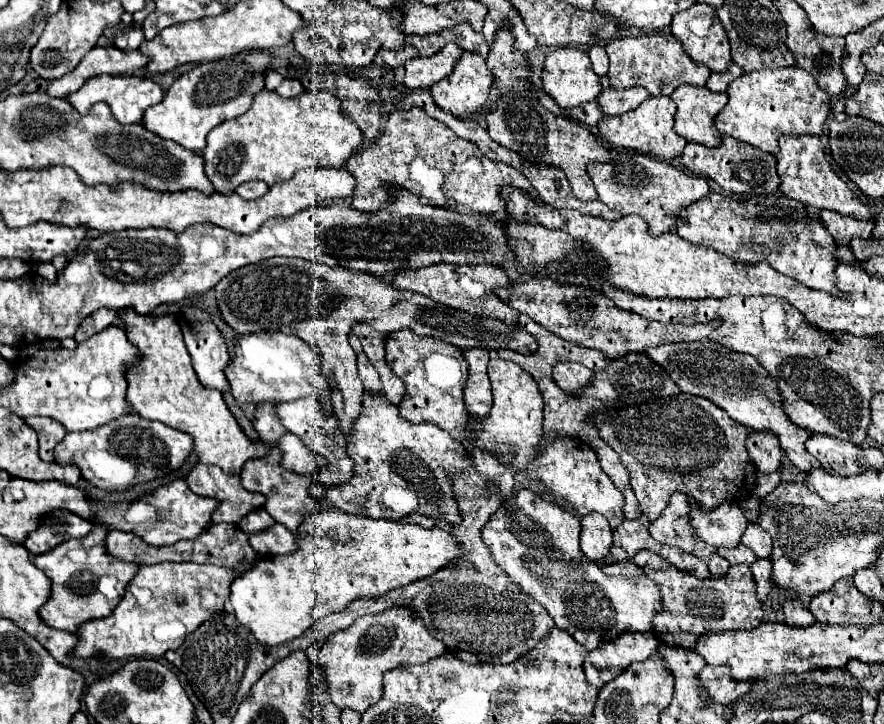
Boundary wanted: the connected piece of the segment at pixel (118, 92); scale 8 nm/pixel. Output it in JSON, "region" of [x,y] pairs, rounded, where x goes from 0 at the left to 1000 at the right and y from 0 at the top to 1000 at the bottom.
{"region":[[[113,104],[113,106],[104,106],[100,109],[100,115],[95,115],[95,120],[90,126],[84,126],[81,131],[75,131],[72,137],[88,153],[88,156],[100,156],[100,151],[111,142],[111,140],[120,140],[127,162],[133,170],[158,170],[163,153],[170,145],[181,142],[186,134],[186,126],[181,123],[181,117],[176,117],[170,109],[161,109],[161,106],[133,106],[133,104]]]}

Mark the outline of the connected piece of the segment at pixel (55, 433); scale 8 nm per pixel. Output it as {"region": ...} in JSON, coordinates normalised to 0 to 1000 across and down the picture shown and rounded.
{"region":[[[33,576],[28,579],[29,584],[43,598],[43,628],[48,637],[52,640],[59,640],[61,637],[61,628],[59,628],[59,620],[63,617],[63,612],[70,609],[72,604],[72,588],[54,576]]]}

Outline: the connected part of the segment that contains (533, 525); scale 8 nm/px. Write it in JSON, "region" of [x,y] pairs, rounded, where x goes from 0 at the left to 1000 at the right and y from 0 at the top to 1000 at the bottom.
{"region":[[[586,675],[586,681],[572,692],[572,698],[566,698],[561,709],[554,711],[552,722],[545,728],[545,747],[552,753],[561,778],[577,794],[577,800],[620,841],[629,866],[643,872],[665,899],[674,896],[681,885],[704,877],[706,872],[738,872],[738,855],[744,844],[749,844],[747,814],[742,805],[738,805],[738,800],[683,794],[679,780],[667,778],[656,761],[656,714],[604,681],[602,675]]]}

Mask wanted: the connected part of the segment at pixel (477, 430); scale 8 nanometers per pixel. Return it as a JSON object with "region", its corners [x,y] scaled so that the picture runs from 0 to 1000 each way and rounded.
{"region":[[[554,493],[552,521],[557,529],[559,562],[552,579],[534,579],[532,595],[538,601],[534,615],[561,623],[566,637],[579,642],[584,651],[595,651],[600,659],[606,656],[620,675],[624,675],[627,686],[643,692],[656,714],[681,709],[690,720],[690,728],[697,731],[706,720],[706,684],[681,651],[674,626],[658,606],[645,604],[629,604],[622,615],[609,615],[609,606],[613,604],[613,546],[602,518],[579,499]]]}

